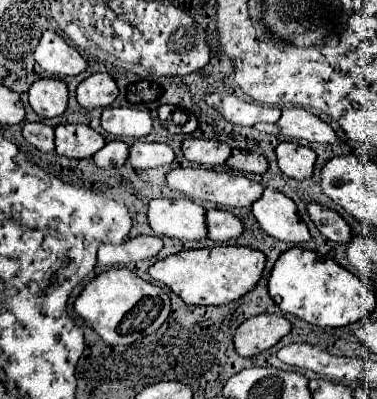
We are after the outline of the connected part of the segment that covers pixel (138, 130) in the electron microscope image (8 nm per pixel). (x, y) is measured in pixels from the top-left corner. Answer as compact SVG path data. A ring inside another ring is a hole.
M117 107L117 109L103 109L101 113L101 127L119 137L145 137L151 131L151 117L149 111L141 109L127 109L127 107Z

